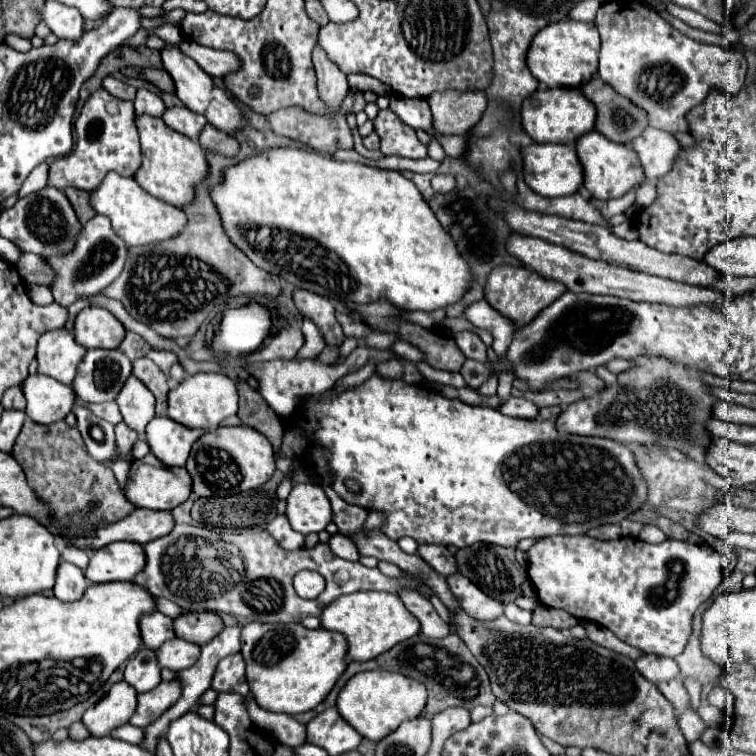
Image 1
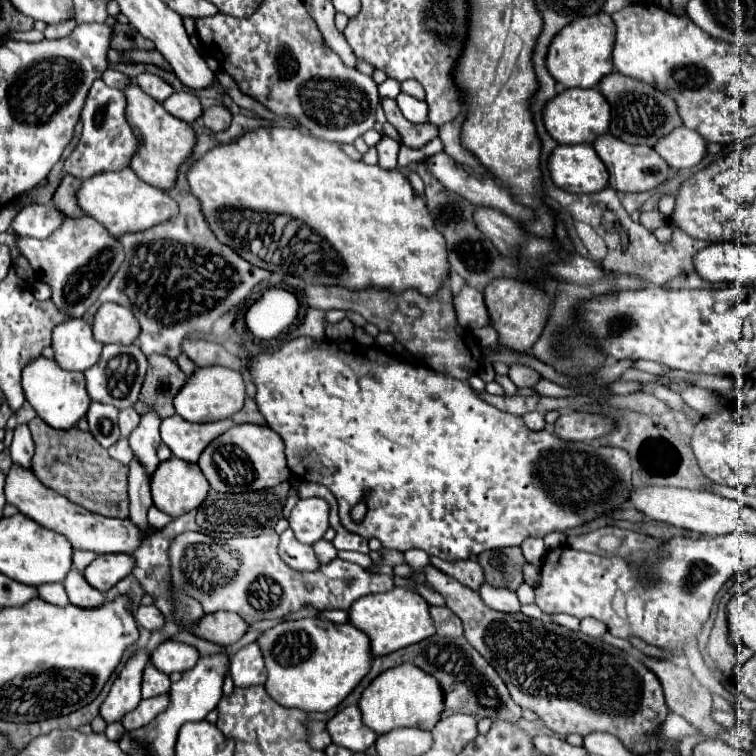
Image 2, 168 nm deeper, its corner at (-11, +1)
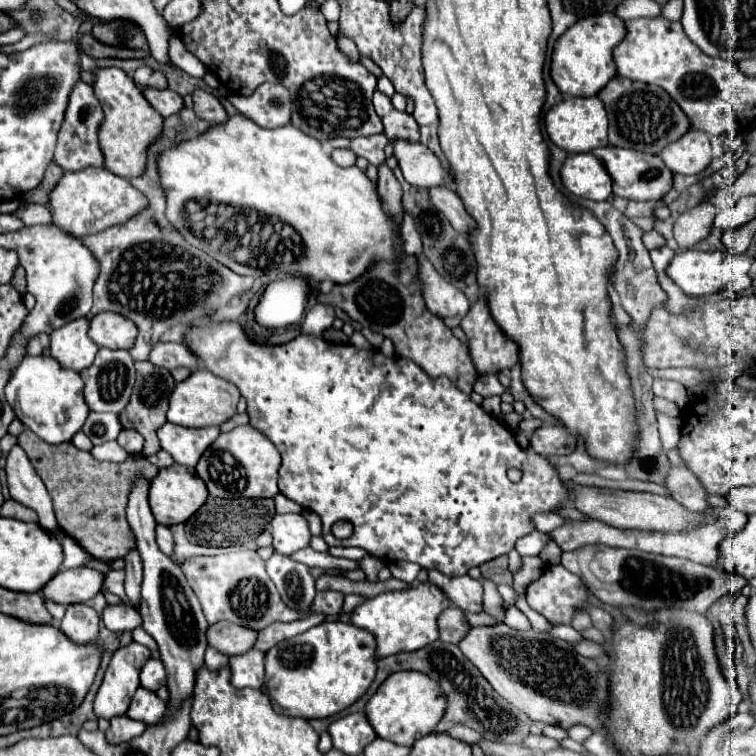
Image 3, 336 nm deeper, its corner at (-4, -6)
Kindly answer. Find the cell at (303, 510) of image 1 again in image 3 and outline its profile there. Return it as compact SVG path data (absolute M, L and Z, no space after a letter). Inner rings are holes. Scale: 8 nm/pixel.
M287 513L273 517L273 547L277 553L291 555L299 549L309 547L311 531L309 523L301 513Z

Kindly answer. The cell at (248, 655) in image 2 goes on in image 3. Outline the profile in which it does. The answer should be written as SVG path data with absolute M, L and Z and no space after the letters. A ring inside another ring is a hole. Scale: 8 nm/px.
M249 649L243 655L229 657L233 687L261 689L261 685L263 685L263 657L265 657L265 653L255 651L255 649Z

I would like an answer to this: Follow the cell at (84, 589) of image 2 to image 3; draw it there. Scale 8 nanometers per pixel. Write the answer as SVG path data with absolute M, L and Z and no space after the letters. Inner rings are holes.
M77 603L67 605L65 617L61 621L61 631L67 633L75 643L91 643L99 637L99 615L93 607Z

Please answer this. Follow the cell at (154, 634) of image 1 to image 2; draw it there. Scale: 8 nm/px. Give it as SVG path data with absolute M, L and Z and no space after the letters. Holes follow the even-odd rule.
M138 606L136 622L146 630L158 630L164 624L164 616L156 606Z

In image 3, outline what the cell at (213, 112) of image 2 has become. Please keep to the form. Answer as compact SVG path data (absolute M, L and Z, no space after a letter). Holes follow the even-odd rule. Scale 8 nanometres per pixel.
M195 89L193 103L195 103L195 115L199 119L205 119L211 125L225 123L229 119L227 113L225 113L225 109L223 109L223 105L219 103L219 99L213 97L211 93L205 93L201 89Z

